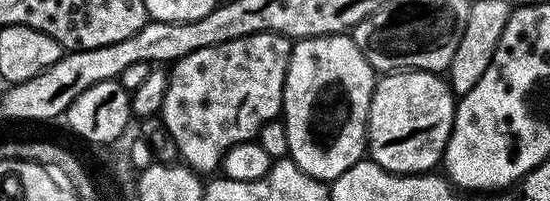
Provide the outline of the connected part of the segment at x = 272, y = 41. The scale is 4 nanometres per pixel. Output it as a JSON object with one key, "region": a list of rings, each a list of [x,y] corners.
{"region":[[[256,33],[215,47],[191,51],[183,59],[172,62],[168,70],[167,95],[159,114],[162,126],[175,141],[180,160],[198,175],[213,175],[221,169],[221,161],[231,147],[252,141],[269,121],[278,120],[285,86],[285,72],[289,66],[290,38],[280,33]]]}

